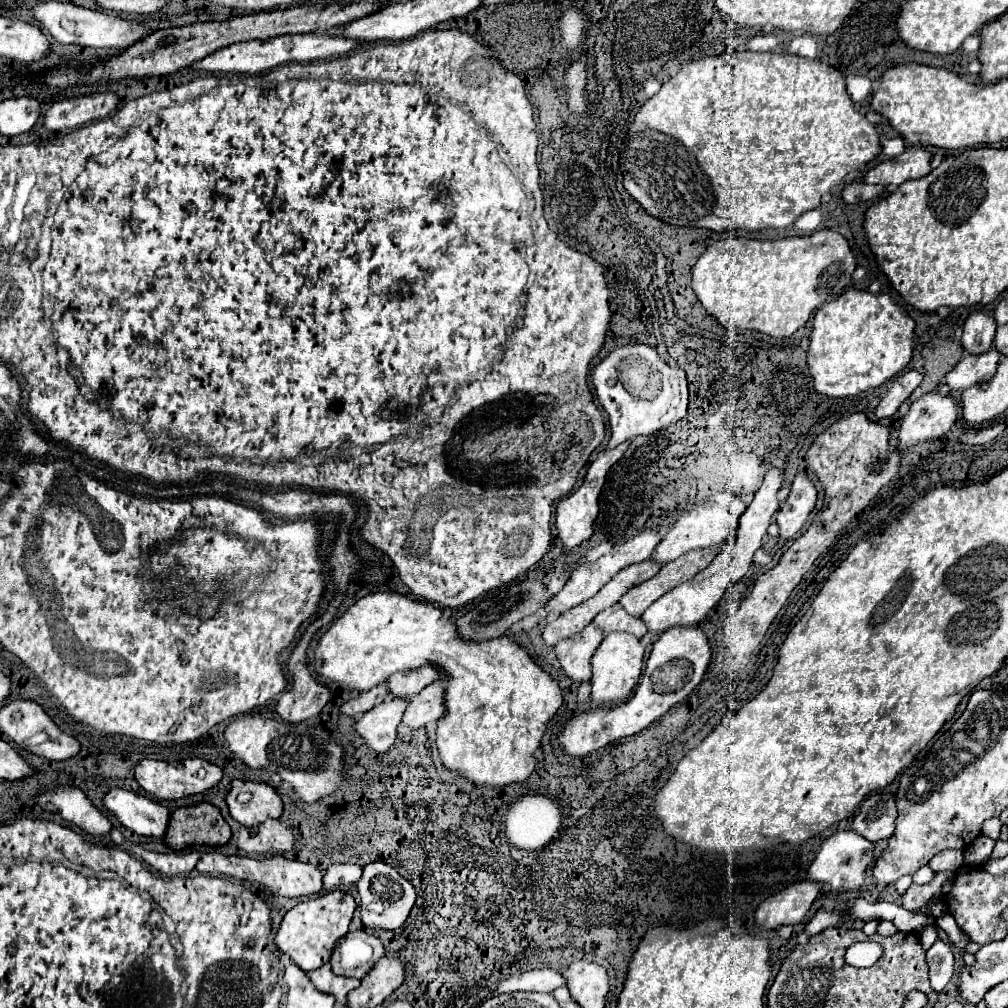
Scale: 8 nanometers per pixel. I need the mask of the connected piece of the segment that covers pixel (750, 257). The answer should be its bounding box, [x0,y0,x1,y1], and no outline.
[692,230,856,338]

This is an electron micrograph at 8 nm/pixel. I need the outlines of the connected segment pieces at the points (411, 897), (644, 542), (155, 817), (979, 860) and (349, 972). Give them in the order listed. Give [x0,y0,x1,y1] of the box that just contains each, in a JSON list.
[[358,862,416,930],[544,528,662,614],[104,788,170,838],[964,836,994,866],[332,930,384,980]]

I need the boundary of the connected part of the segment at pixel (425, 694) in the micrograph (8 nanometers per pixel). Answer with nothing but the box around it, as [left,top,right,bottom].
[402,680,446,730]

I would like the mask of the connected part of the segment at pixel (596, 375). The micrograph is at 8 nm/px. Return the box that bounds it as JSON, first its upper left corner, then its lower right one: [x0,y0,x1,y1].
[592,344,688,448]

